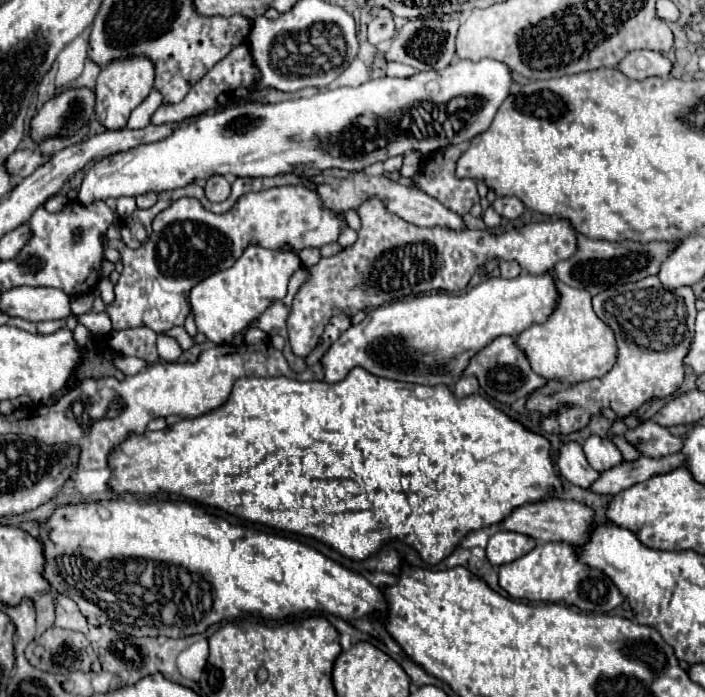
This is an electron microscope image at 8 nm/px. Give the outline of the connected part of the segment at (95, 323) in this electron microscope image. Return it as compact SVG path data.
M87 312L87 314L81 314L79 316L79 322L83 326L87 326L87 330L91 334L101 334L101 336L107 336L111 332L111 320L109 316L105 316L105 312Z

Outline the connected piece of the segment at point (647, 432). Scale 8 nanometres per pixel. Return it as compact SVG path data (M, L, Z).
M641 420L639 426L629 428L625 432L625 440L637 448L641 456L649 458L661 458L675 454L681 448L681 438L667 432L667 428L651 422L651 420Z

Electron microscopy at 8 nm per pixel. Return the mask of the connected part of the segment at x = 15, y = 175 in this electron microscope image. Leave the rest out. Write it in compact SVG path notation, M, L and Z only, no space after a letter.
M15 150L7 160L5 160L5 170L13 180L27 178L33 174L35 168L39 168L47 156L43 156L39 150Z

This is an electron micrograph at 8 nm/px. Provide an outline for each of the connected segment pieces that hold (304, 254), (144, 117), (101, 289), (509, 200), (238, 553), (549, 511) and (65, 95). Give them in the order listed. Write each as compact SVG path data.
M305 248L296 253L305 267L313 266L321 259L321 254L317 248Z
M153 88L151 94L131 112L131 118L129 118L129 122L127 122L127 128L129 128L129 130L133 130L133 128L145 128L145 124L151 122L149 116L161 106L161 102L163 102L163 94Z
M101 278L95 290L99 292L99 296L103 298L103 302L105 302L105 304L113 302L113 284L111 284L111 280L109 280L109 278Z
M497 196L497 200L493 202L493 208L495 208L495 212L499 216L509 218L509 220L521 216L523 210L525 210L523 202L519 198L515 198L515 196Z
M121 498L115 500L101 500L101 502L91 502L91 504L65 504L59 506L51 518L43 524L43 528L49 534L49 540L41 540L45 546L45 578L51 584L53 590L61 592L63 596L69 596L71 600L77 602L81 614L89 620L97 620L99 624L105 624L117 632L123 634L131 634L131 636L169 636L169 638L181 638L181 636L191 636L191 634L199 634L205 632L209 626L227 620L227 618L237 618L241 614L259 614L263 618L285 618L285 616L295 616L307 610L317 610L317 612L327 612L333 616L339 616L343 620L353 620L353 618L365 618L365 616L385 616L387 614L387 602L383 592L373 586L367 578L349 572L347 568L343 568L341 564L333 562L331 558L323 556L319 550L305 546L297 540L291 538L283 538L277 534L267 534L267 532L255 532L255 530L243 530L241 536L241 528L231 526L229 522L225 524L225 520L215 518L211 514L207 514L203 508L193 506L189 502L167 502L167 500L159 500L159 502L125 502Z
M547 498L543 502L529 502L523 506L517 506L501 524L501 530L519 532L525 536L531 536L535 540L543 542L567 542L567 544L581 544L589 538L591 524L595 522L593 510L573 502L573 500L559 500L559 498Z
M67 88L59 94L55 94L51 100L47 100L37 114L31 118L29 128L31 128L31 140L35 144L47 140L47 138L65 138L65 136L75 136L95 114L95 92L89 88Z

